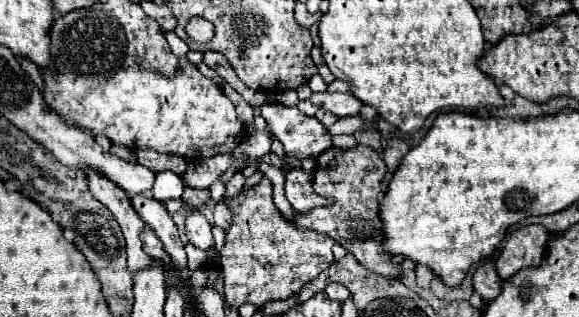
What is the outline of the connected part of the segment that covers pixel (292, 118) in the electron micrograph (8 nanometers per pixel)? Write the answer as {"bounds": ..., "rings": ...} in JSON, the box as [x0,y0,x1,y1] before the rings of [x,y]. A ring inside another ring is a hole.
{"bounds":[261,103,331,159],"rings":[[[279,103],[263,105],[261,115],[269,129],[279,137],[285,147],[285,155],[297,159],[319,157],[323,149],[331,147],[331,133],[315,117],[299,113],[297,107],[283,107]]]}

